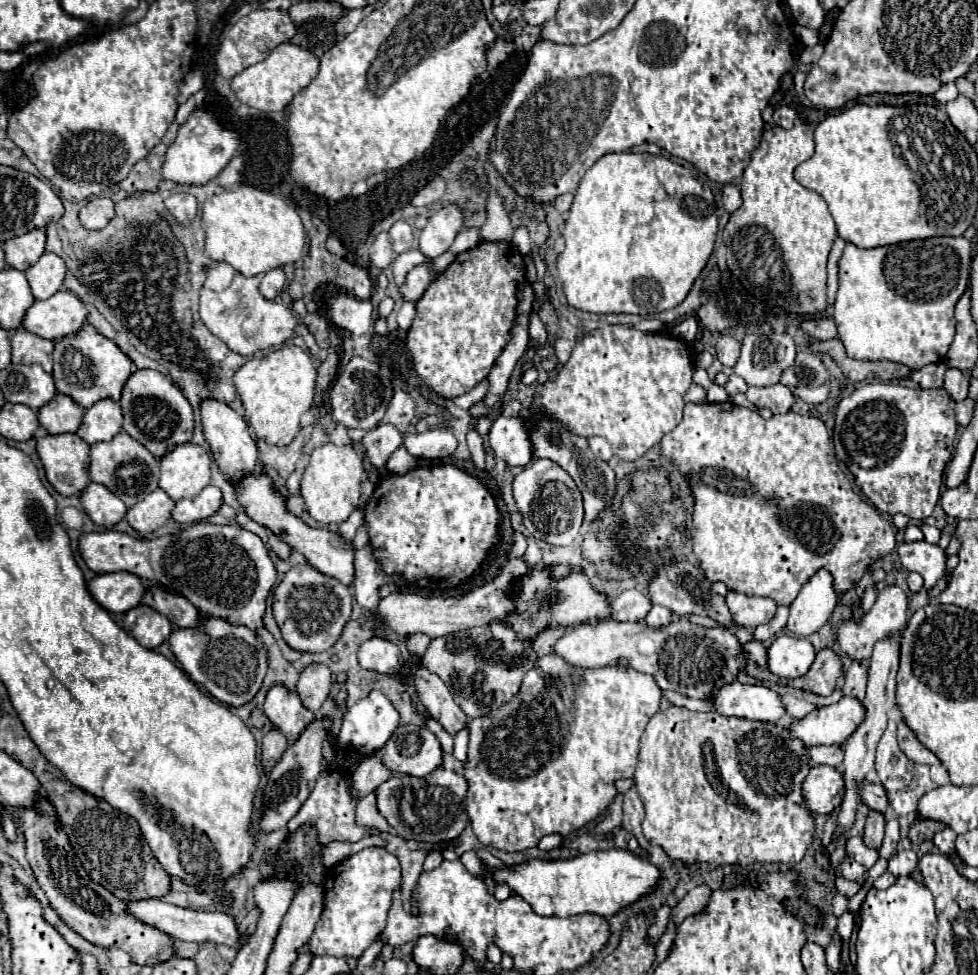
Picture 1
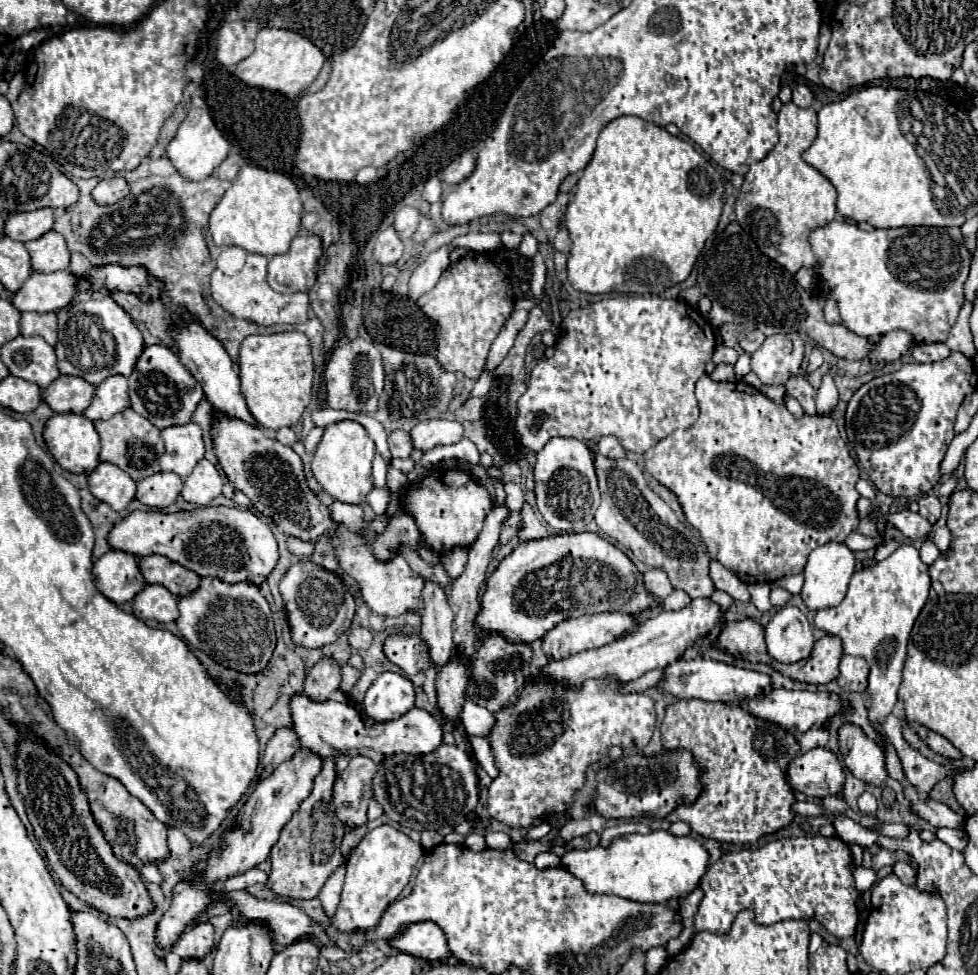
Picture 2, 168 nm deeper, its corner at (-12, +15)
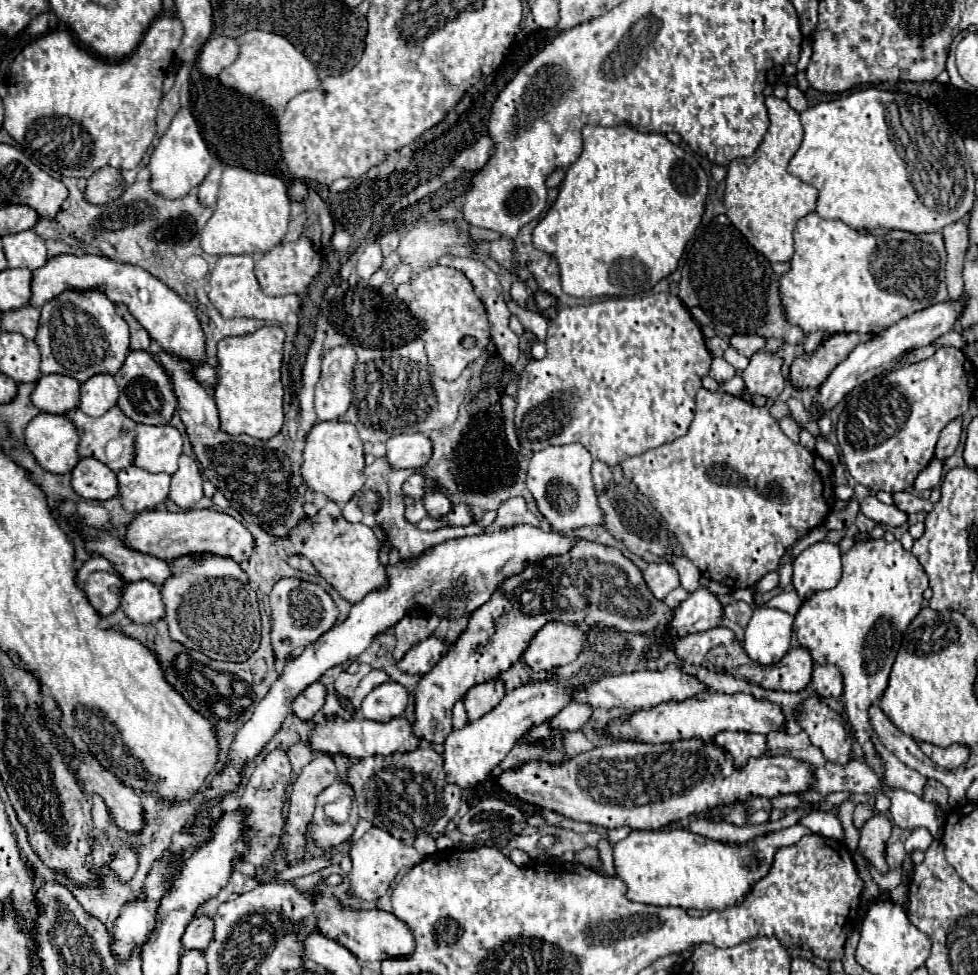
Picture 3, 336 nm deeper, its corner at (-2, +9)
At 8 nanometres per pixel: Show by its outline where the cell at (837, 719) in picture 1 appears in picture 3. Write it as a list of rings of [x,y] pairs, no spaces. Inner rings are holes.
[[[707,694],[703,698],[689,698],[683,702],[663,702],[659,706],[639,710],[629,720],[619,720],[611,724],[613,736],[621,738],[639,738],[641,742],[677,742],[689,738],[701,738],[705,742],[713,740],[717,732],[723,730],[743,730],[743,732],[757,732],[757,734],[771,734],[785,728],[785,714],[779,704],[769,700],[759,700],[751,694]]]

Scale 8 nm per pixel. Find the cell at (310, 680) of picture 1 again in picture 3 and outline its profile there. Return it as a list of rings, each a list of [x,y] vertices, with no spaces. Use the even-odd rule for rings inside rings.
[[[313,682],[311,686],[307,686],[291,704],[291,710],[297,718],[301,720],[311,720],[321,708],[323,708],[323,702],[325,702],[325,694],[327,694],[327,688],[321,684],[321,682]]]

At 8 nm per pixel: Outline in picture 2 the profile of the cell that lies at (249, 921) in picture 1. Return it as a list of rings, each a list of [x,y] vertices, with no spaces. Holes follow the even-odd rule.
[[[325,758],[321,772],[313,780],[311,794],[301,802],[299,812],[295,812],[293,818],[285,824],[277,844],[271,850],[273,866],[271,866],[267,886],[281,896],[315,898],[319,894],[321,886],[325,884],[325,880],[331,876],[331,872],[345,862],[341,856],[341,850],[339,850],[345,828],[341,822],[337,822],[335,804],[331,798],[335,778],[337,778],[335,760]]]

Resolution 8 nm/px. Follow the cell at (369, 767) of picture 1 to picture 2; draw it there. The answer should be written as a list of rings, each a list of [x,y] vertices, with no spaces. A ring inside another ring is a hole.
[[[353,756],[349,766],[337,776],[333,788],[335,814],[343,822],[345,830],[367,824],[367,806],[373,796],[371,780],[377,770],[377,762],[365,756]]]

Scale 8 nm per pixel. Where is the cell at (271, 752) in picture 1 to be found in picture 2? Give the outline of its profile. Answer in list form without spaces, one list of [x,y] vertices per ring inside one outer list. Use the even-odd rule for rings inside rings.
[[[279,728],[275,736],[269,740],[265,754],[263,754],[263,766],[267,772],[275,770],[281,762],[291,760],[293,754],[299,750],[299,740],[293,728]]]

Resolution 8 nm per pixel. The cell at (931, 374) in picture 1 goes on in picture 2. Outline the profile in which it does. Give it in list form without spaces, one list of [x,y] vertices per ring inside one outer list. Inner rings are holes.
[[[937,342],[937,344],[914,344],[911,347],[912,357],[920,363],[945,360],[945,356],[949,356],[949,352],[951,350],[943,342]]]

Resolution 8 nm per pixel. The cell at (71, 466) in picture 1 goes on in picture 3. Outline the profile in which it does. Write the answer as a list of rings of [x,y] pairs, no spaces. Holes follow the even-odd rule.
[[[41,412],[27,424],[25,440],[35,460],[53,474],[67,474],[79,462],[79,432],[67,416]]]

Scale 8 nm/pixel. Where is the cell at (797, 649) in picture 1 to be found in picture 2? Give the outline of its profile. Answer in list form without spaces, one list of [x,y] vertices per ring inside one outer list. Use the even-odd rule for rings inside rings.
[[[783,606],[765,626],[765,642],[777,662],[797,662],[809,656],[815,638],[805,614],[797,606]]]

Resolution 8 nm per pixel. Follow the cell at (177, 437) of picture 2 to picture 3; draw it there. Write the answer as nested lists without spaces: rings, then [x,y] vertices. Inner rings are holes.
[[[137,426],[135,466],[147,472],[175,474],[177,460],[183,454],[183,436],[171,426]]]

